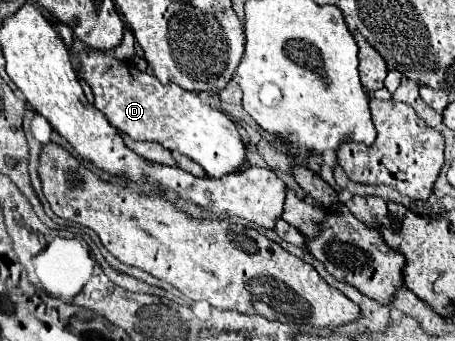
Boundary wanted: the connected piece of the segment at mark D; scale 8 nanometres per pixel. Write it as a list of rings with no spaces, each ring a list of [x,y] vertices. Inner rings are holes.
[[[99,51],[79,55],[85,81],[95,95],[95,107],[105,113],[113,127],[127,133],[135,141],[155,141],[169,151],[179,151],[197,161],[211,179],[237,173],[247,163],[245,143],[237,125],[221,111],[205,105],[197,93],[177,83],[163,85],[155,75],[135,69],[135,65],[117,61]]]

